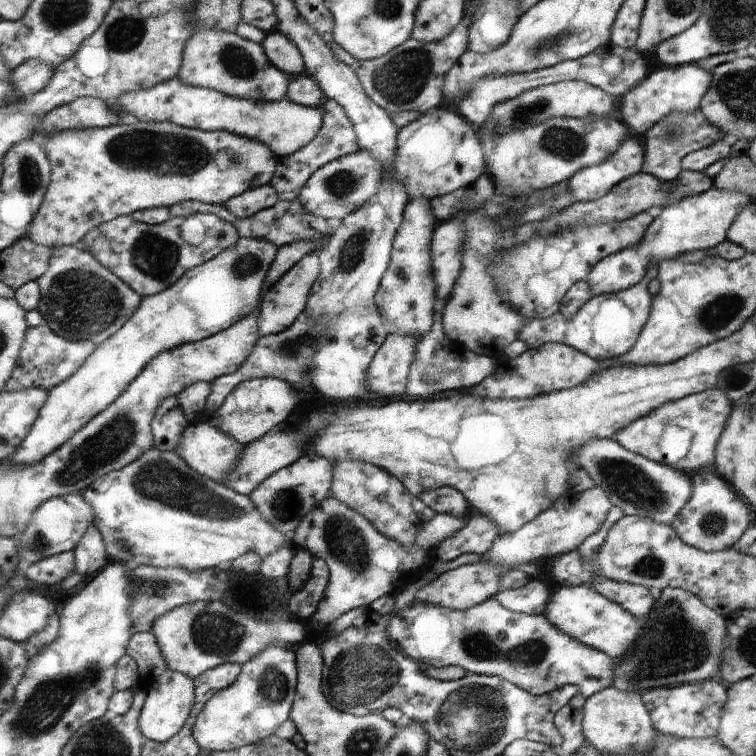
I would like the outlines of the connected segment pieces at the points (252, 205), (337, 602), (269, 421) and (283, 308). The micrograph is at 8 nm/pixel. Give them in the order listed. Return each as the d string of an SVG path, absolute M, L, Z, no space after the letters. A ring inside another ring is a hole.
M259 186L226 201L224 206L236 218L247 219L261 210L274 206L279 201L272 186Z
M329 496L304 516L293 536L295 547L322 558L329 568L328 586L311 619L330 624L348 610L364 608L385 594L392 595L394 590L406 589L411 582L422 578L424 568L432 558L429 553L440 542L457 534L463 526L464 519L460 516L436 512L432 520L421 526L416 546L408 548L376 530L375 525L358 511Z
M272 377L250 379L240 382L218 412L205 411L200 418L211 423L212 426L219 427L224 434L231 435L236 442L246 446L283 426L284 420L292 414L296 402L298 402L298 392L294 392L294 388L288 382Z
M312 252L304 256L300 262L297 262L290 272L276 281L274 286L267 288L262 296L262 304L258 306L260 335L278 334L292 326L302 316L307 308L308 297L319 278L320 272L322 272L322 268L319 266L319 256L317 253Z

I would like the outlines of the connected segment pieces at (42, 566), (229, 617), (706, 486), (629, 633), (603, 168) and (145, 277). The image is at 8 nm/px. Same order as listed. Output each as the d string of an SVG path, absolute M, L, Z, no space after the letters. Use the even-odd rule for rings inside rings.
M68 551L44 558L43 561L32 564L24 572L38 584L58 584L64 578L71 577L76 569L75 554L73 551Z
M222 601L192 602L172 609L152 626L152 634L159 639L167 668L198 678L216 666L232 662L246 664L272 644L286 645L290 648L301 645L312 638L304 624L300 622L264 622L240 612L230 610Z
M699 470L692 475L695 480L695 493L684 506L682 512L672 522L677 534L684 543L703 551L723 551L736 545L750 526L748 506L730 490L730 486L718 478L714 472Z
M553 586L544 614L548 622L559 627L564 634L571 635L578 642L584 643L584 646L604 651L604 654L615 660L616 656L626 654L640 638L640 626L636 624L636 617L592 587Z
M629 131L626 141L606 161L580 169L566 181L566 190L575 200L593 201L606 196L620 181L642 170L644 150Z
M210 213L171 216L166 222L156 225L136 222L132 215L122 215L92 229L83 238L81 246L123 279L136 294L154 297L178 282L185 271L203 265L230 249L240 237L237 226Z

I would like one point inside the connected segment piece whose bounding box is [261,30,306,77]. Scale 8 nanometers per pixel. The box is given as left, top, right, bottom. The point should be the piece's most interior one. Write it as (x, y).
(281, 51)

